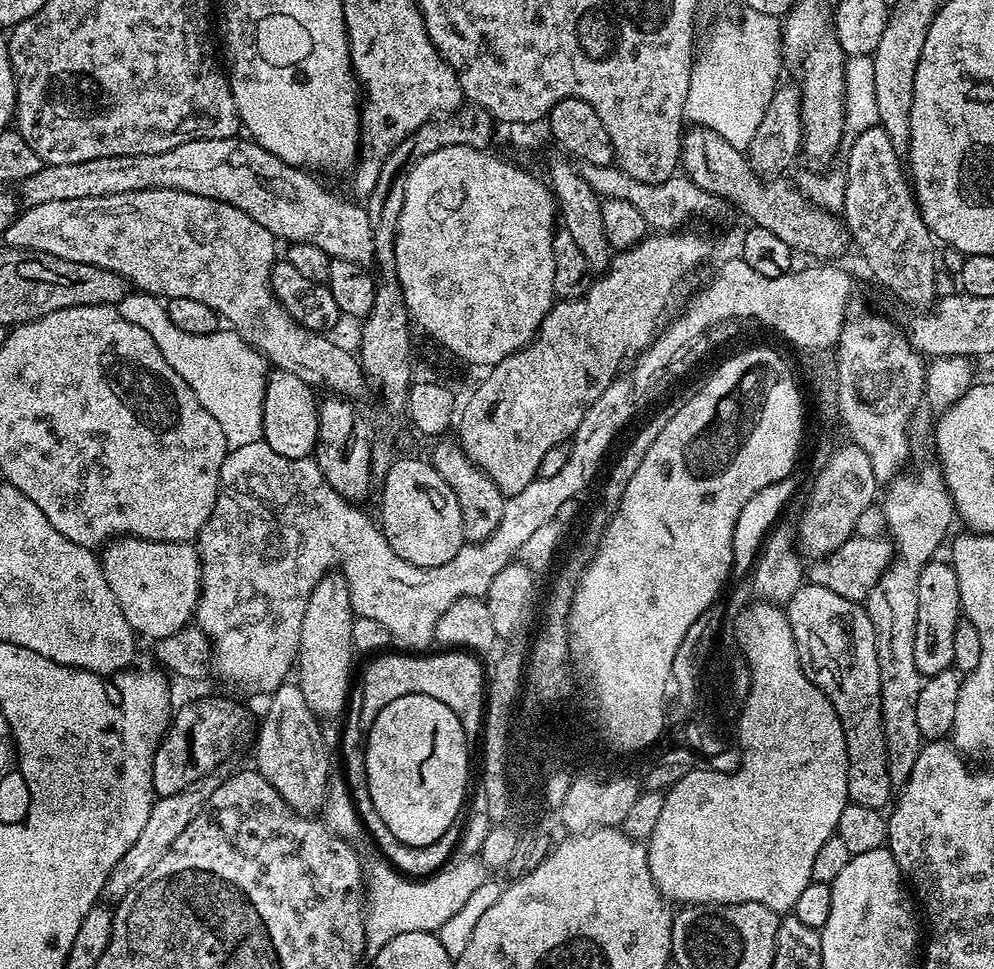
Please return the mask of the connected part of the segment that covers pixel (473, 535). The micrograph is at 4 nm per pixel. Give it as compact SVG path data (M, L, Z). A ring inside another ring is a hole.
M439 437L433 443L435 446L430 463L458 498L459 508L463 510L465 539L471 543L481 543L496 530L503 514L505 497L496 483L465 456L459 441L450 437Z

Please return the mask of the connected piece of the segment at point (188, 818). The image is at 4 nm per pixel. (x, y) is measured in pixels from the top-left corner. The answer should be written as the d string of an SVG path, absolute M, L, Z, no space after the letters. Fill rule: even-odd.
M187 790L173 796L161 796L153 803L152 813L146 822L144 832L138 838L138 842L134 842L134 846L125 854L118 867L110 874L108 884L104 887L103 899L105 901L122 899L127 894L132 880L138 879L139 876L145 875L144 877L147 877L159 865L160 859L166 853L172 851L173 841L192 825L192 821L201 815L202 809L205 807L205 794L196 791Z

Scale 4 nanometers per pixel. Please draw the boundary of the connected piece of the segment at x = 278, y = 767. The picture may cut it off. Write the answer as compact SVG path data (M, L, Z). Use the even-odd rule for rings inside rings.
M285 682L280 685L279 688L275 689L272 701L268 704L268 713L264 716L264 725L260 728L260 738L256 742L256 764L254 764L255 771L261 772L270 783L278 790L278 794L282 794L282 798L295 810L295 812L301 814L316 814L321 811L324 807L324 802L328 794L330 787L330 775L328 771L332 768L332 756L328 753L328 744L324 741L324 732L320 729L321 721L318 719L317 713L312 711L312 707L306 702L306 698L302 694L299 683L296 682Z

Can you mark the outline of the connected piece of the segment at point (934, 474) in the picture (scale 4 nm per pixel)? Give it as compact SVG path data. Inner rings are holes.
M932 462L932 464L924 464L917 472L905 471L903 474L896 477L895 480L887 481L885 490L883 489L882 498L884 494L884 520L888 523L888 532L890 540L894 545L894 555L891 560L891 564L885 569L885 571L878 578L876 585L870 588L866 599L866 607L868 609L868 617L870 622L874 626L874 634L876 635L876 649L878 650L878 674L880 675L880 722L882 725L882 731L884 734L884 751L888 753L888 776L892 779L893 785L899 786L903 784L906 777L910 774L910 770L914 770L914 762L918 758L922 747L922 737L918 730L918 717L916 717L916 710L918 708L918 694L920 693L920 686L922 683L922 677L918 666L914 666L914 630L916 629L916 623L918 622L918 578L922 574L924 565L929 563L937 555L936 552L940 548L940 543L944 540L944 535L948 532L948 527L951 526L952 520L954 521L954 509L952 506L952 496L948 492L948 487L944 484L944 473L940 470L939 463Z

